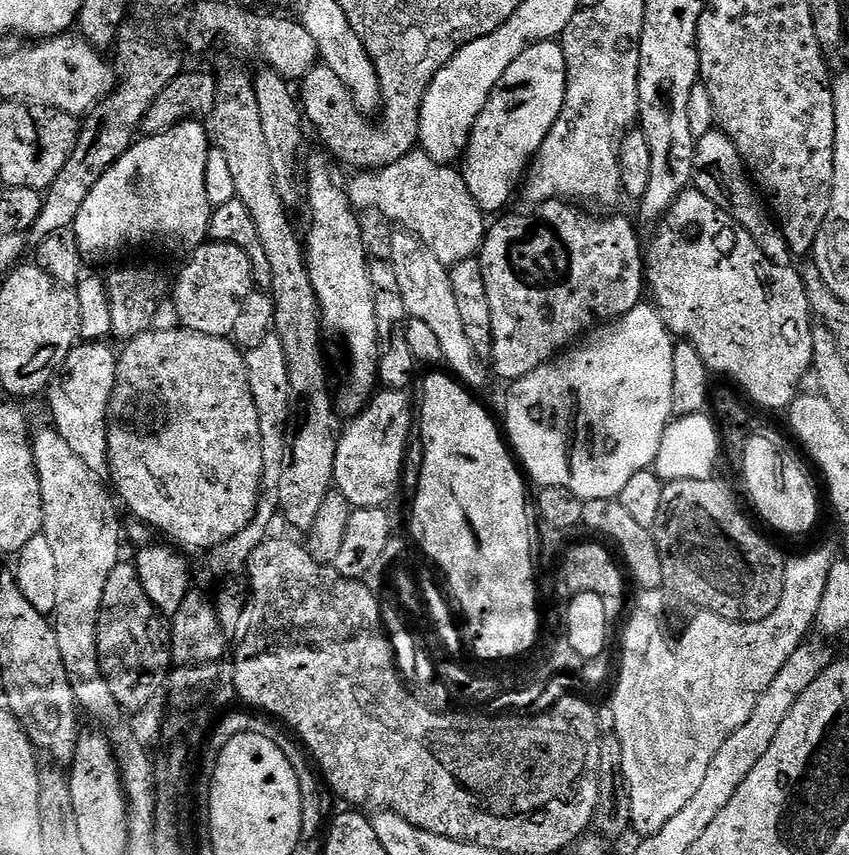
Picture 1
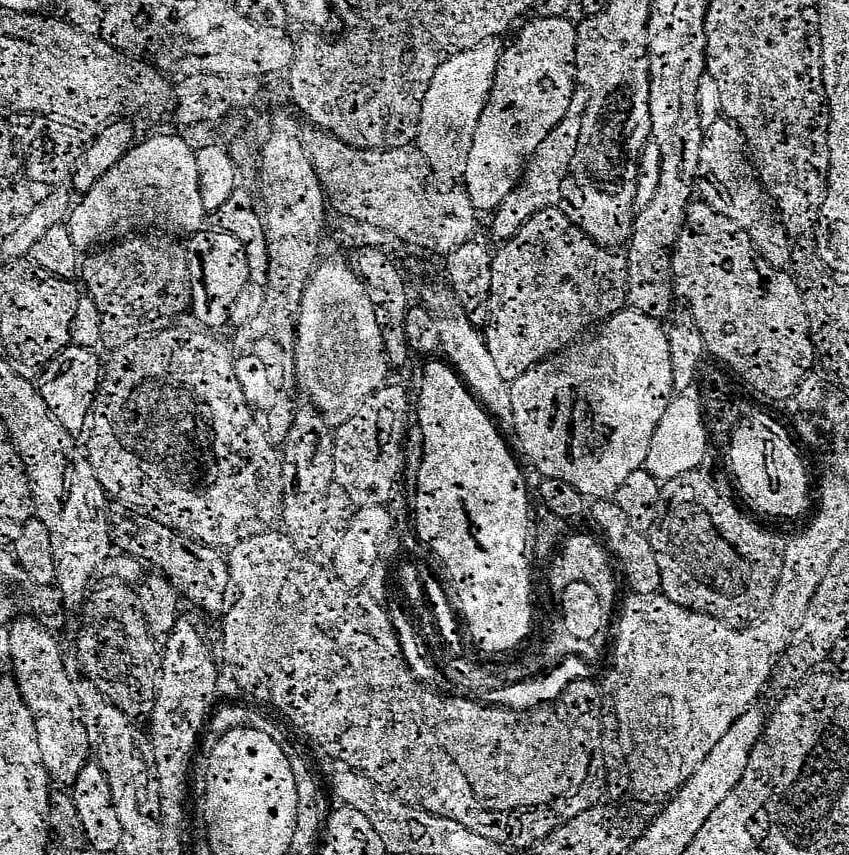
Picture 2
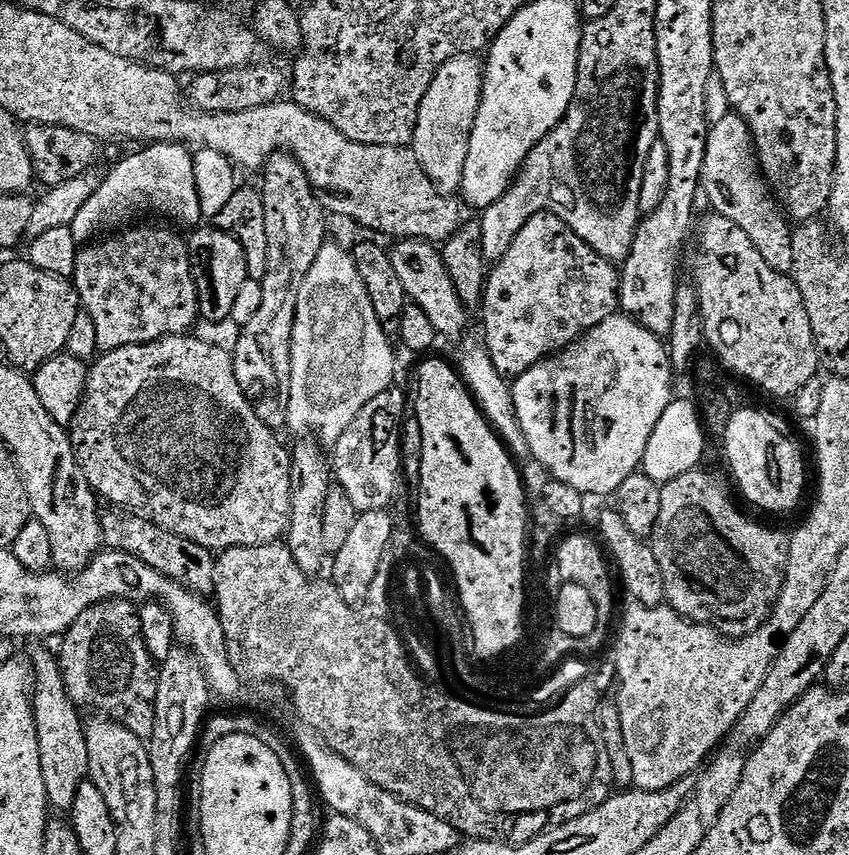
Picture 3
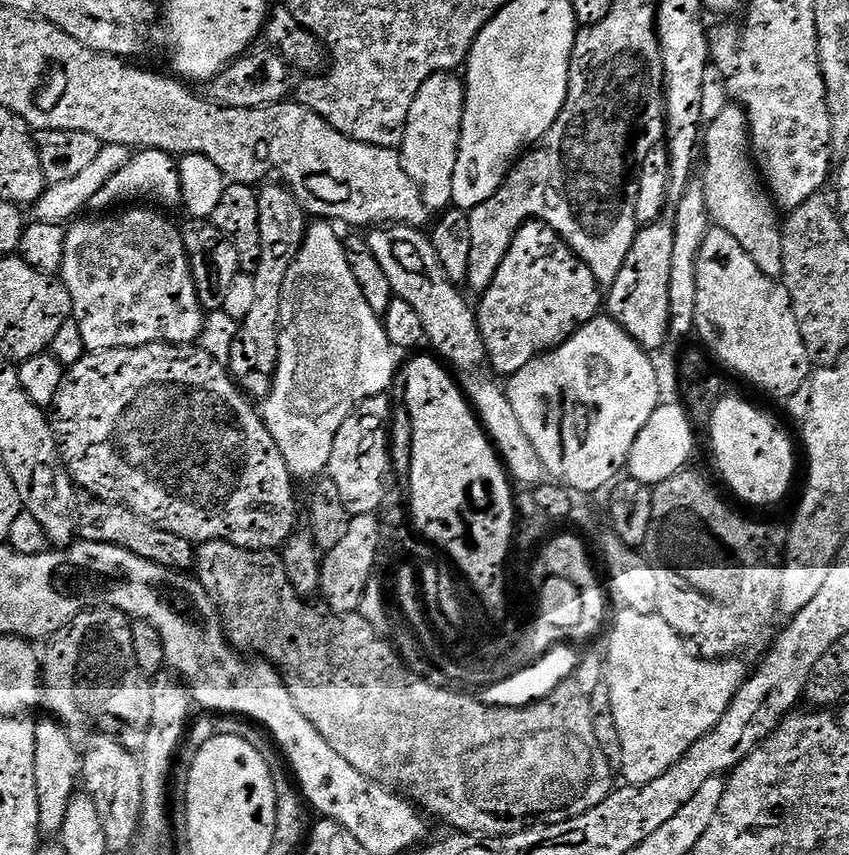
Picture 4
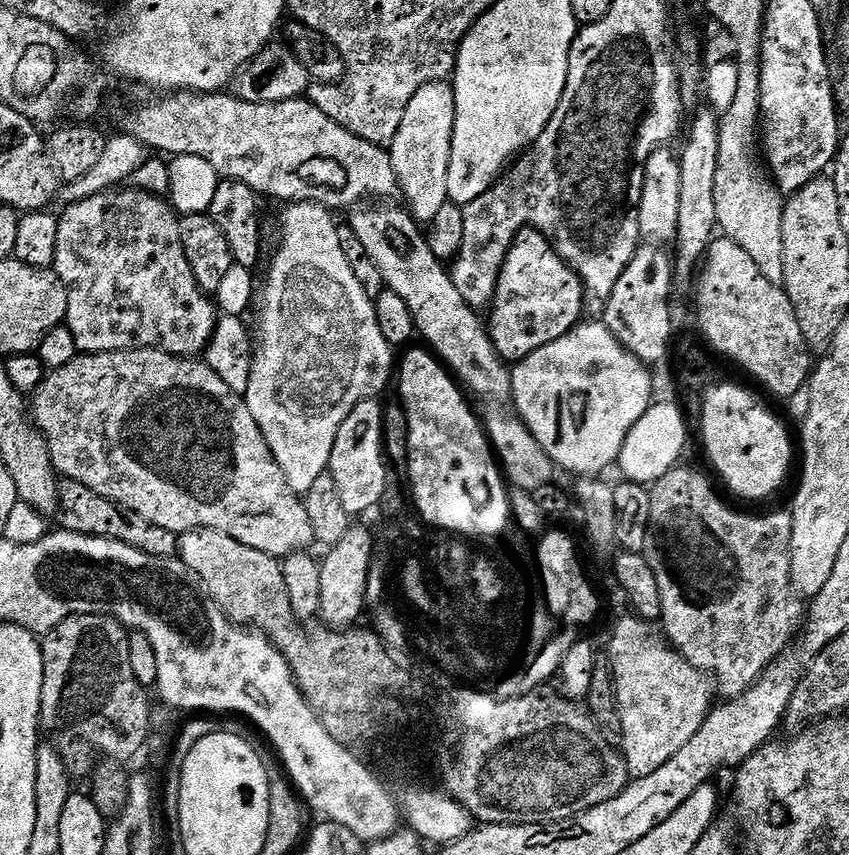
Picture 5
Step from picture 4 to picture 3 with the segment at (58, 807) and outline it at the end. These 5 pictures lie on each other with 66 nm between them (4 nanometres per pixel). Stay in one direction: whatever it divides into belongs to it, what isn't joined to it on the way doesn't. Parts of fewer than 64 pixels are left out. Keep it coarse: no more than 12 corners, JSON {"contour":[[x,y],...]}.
{"contour":[[55,655],[30,659],[49,805],[71,809],[88,776],[81,713]]}

